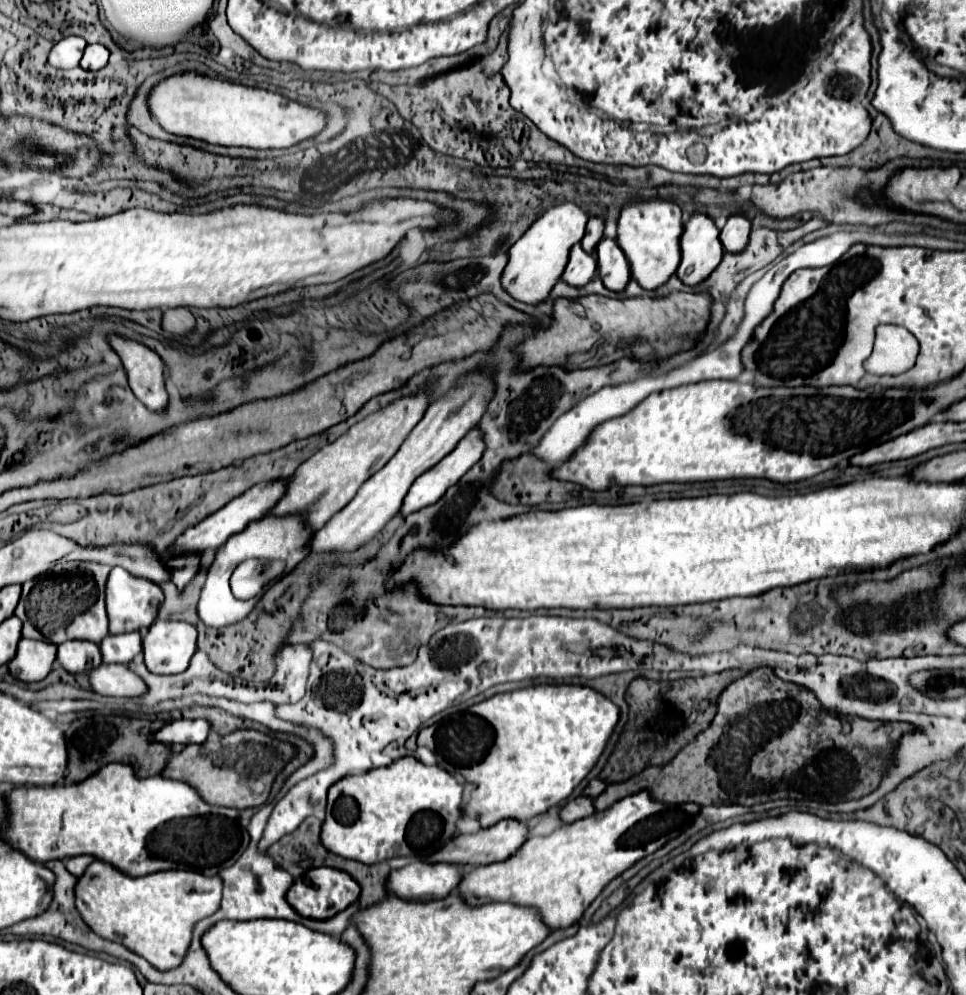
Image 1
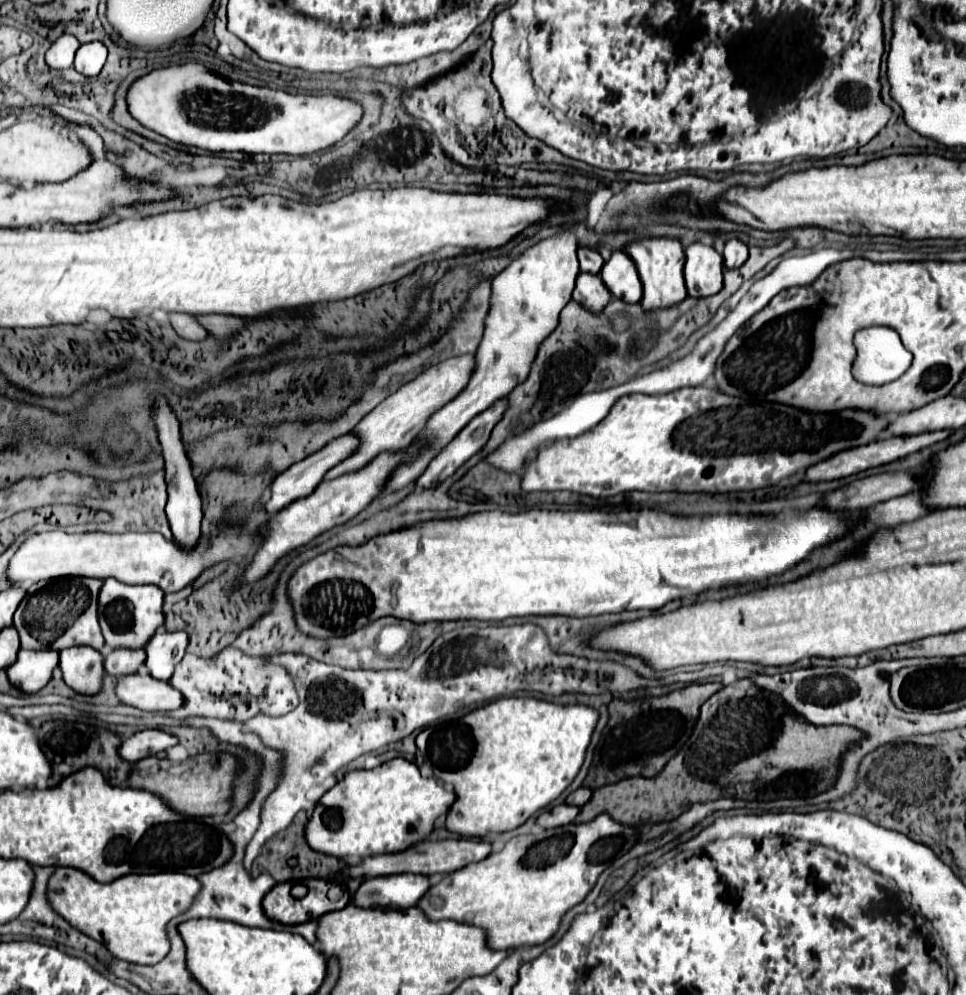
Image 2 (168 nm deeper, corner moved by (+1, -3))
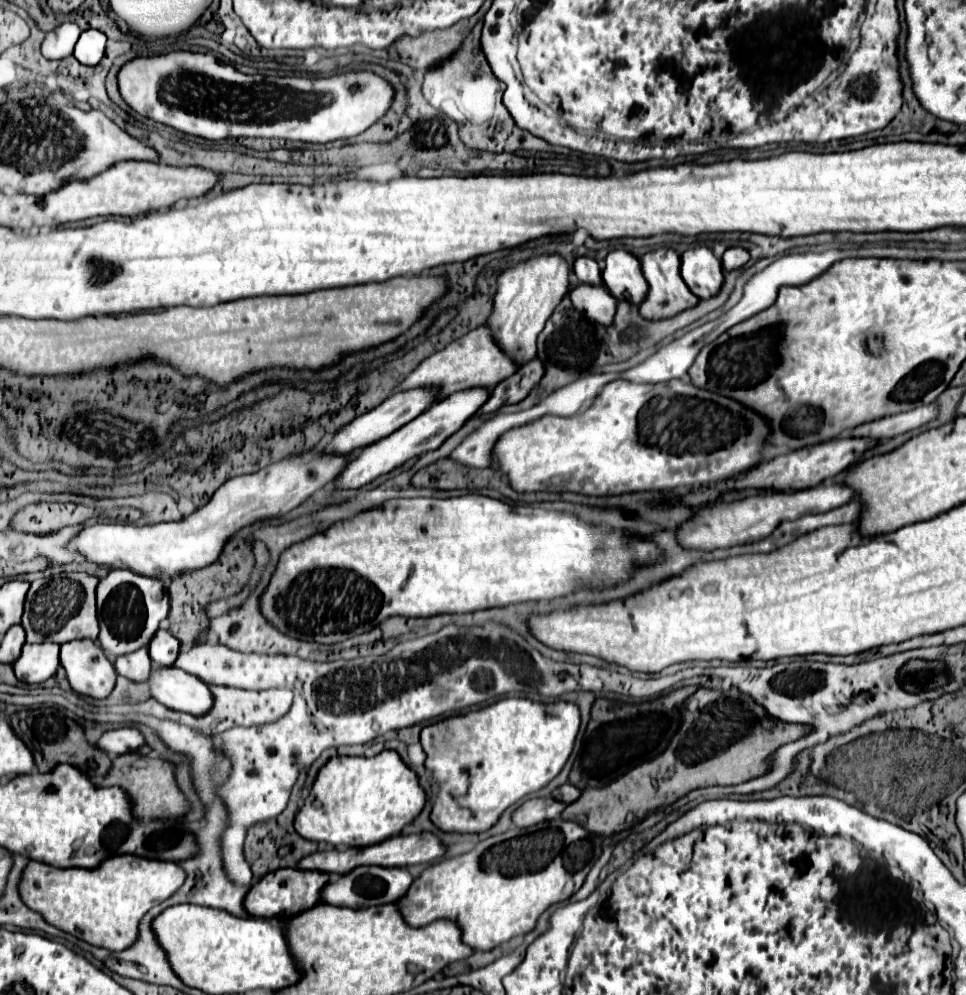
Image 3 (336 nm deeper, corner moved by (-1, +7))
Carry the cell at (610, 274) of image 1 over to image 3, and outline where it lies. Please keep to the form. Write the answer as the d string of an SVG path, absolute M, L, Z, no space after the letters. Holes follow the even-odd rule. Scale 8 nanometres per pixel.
M614 250L606 256L602 280L610 294L618 300L638 306L646 298L648 282L644 280L640 260L626 250Z

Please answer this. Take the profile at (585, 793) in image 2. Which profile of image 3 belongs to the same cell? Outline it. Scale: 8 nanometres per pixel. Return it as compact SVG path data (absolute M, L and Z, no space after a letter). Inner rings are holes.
M564 784L564 786L560 786L560 788L554 790L554 798L560 800L560 802L564 802L564 804L574 802L578 796L580 796L580 790L578 788L572 788L570 784Z

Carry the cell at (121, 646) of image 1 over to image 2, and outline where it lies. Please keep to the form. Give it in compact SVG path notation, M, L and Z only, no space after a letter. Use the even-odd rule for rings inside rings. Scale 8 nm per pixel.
M116 648L110 650L104 658L104 670L112 676L118 674L134 674L140 664L144 664L146 660L146 652L142 648L138 650L130 650L130 648Z

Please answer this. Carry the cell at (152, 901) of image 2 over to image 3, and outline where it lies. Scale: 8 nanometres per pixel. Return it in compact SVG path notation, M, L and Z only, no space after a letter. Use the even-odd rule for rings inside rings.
M134 854L110 856L92 870L58 870L48 864L28 862L18 884L18 894L22 902L30 910L40 912L48 924L92 946L118 952L136 940L138 920L144 912L170 898L184 884L184 878L184 870L174 862L148 860Z

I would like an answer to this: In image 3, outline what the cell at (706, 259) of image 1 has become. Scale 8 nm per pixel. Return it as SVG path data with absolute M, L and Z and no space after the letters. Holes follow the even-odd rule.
M706 246L690 248L682 254L682 278L700 300L708 300L724 284L722 262Z

